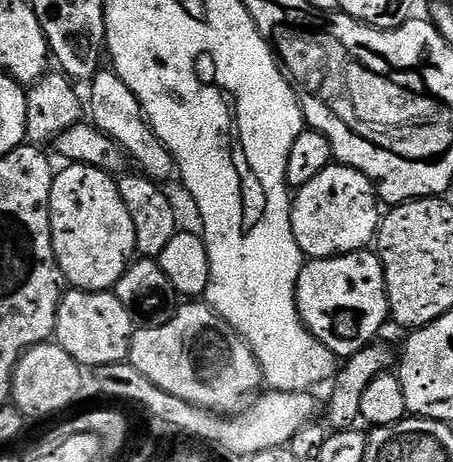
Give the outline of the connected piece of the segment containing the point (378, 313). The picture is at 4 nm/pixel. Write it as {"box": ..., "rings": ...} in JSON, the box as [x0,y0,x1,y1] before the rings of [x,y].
{"box":[297,250,390,358],"rings":[[[362,250],[359,252],[348,252],[345,256],[328,256],[326,260],[314,260],[310,259],[308,263],[304,265],[297,279],[297,309],[301,311],[301,320],[304,322],[306,328],[312,332],[319,342],[323,342],[323,346],[327,346],[333,353],[339,358],[348,358],[356,354],[357,351],[363,350],[369,344],[374,343],[378,339],[377,336],[381,332],[381,327],[384,326],[385,320],[390,319],[389,314],[389,299],[387,298],[387,290],[385,289],[385,275],[383,274],[383,266],[381,260],[377,256],[376,251]]]}

